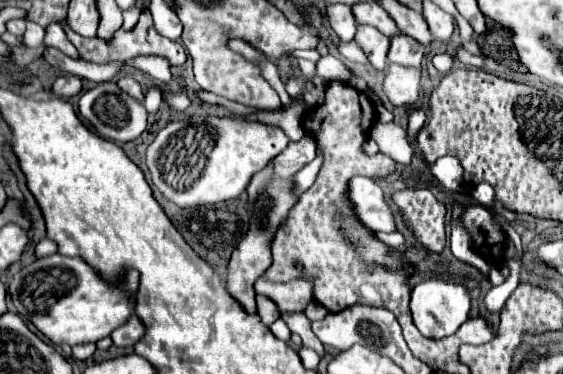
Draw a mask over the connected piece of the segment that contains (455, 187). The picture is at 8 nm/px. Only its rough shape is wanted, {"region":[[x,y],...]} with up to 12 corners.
{"region":[[453,156],[427,164],[427,174],[463,192],[463,168]]}

